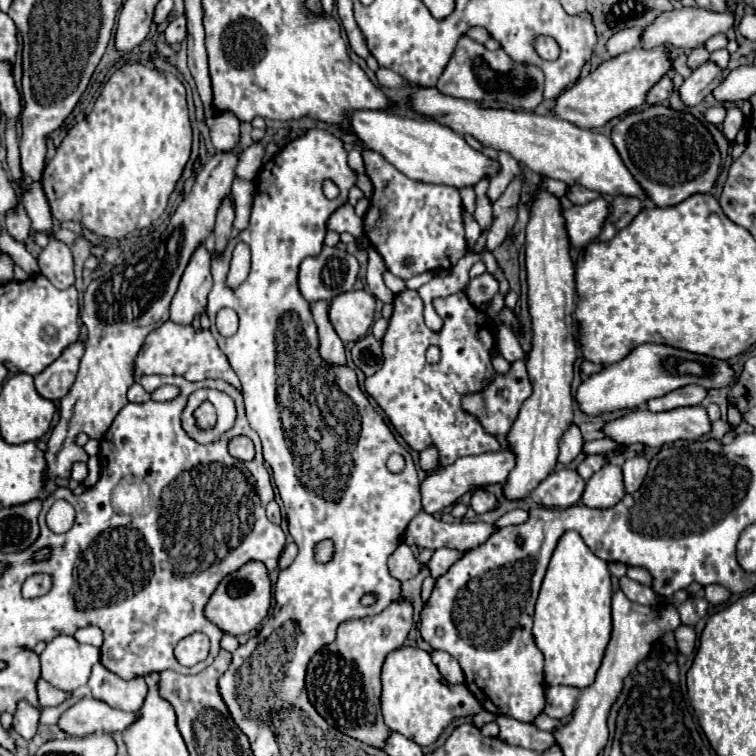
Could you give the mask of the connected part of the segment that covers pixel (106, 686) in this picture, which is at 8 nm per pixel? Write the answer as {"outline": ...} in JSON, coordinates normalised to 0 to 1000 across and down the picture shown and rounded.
{"outline":[[[138,880],[122,882],[116,909],[122,911],[122,919],[127,925],[161,940],[183,940],[196,919],[196,906],[190,896],[177,896],[172,901],[164,901],[148,888],[143,888]]]}

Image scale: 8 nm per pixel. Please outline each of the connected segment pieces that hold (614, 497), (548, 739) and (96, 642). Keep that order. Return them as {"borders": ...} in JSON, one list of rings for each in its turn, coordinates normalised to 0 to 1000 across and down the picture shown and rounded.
{"borders":[[[[802,612],[775,639],[770,663],[778,671],[812,671],[825,657],[825,652],[823,620],[812,612]]],[[[661,946],[656,956],[661,959],[661,978],[669,978],[677,985],[690,985],[706,993],[720,993],[733,983],[728,970],[709,964],[704,956],[690,956],[667,946]]],[[[116,827],[116,829],[101,835],[98,845],[103,851],[116,851],[116,853],[132,856],[135,853],[135,835],[130,829],[124,829],[124,827]]]]}

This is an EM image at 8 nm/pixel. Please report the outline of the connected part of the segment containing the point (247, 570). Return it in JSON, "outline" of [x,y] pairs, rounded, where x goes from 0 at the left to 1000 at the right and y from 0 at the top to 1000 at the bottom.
{"outline":[[[325,745],[307,761],[299,761],[286,782],[280,784],[270,813],[275,821],[280,821],[286,829],[291,829],[296,837],[304,837],[310,843],[333,835],[357,806],[357,790],[360,790],[360,774],[352,758],[352,750],[347,745]]]}

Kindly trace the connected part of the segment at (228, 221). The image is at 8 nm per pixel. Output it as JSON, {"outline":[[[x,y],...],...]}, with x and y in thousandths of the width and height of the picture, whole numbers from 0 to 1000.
{"outline":[[[299,258],[294,263],[294,271],[286,284],[286,298],[283,298],[283,313],[286,313],[286,332],[294,332],[302,321],[302,313],[307,308],[307,292],[310,292],[310,274],[307,274],[307,261]]]}

